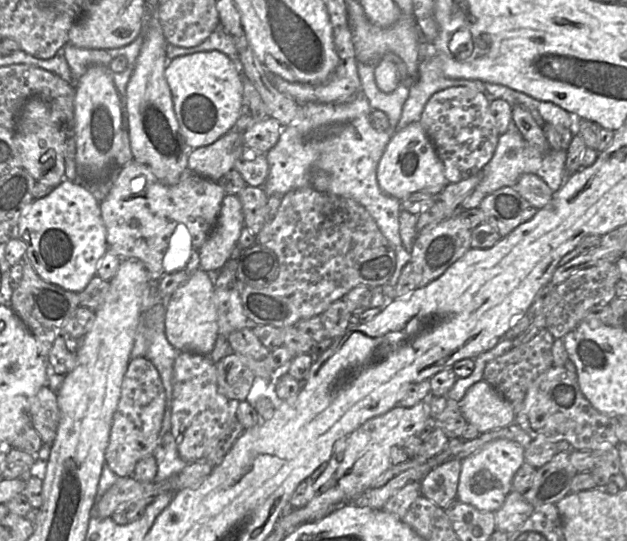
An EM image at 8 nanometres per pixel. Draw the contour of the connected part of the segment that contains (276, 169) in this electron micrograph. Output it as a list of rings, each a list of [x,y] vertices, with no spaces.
[[[359,91],[351,101],[346,102],[346,103],[324,104],[324,103],[309,102],[309,103],[300,105],[295,118],[290,122],[289,125],[282,127],[280,137],[279,137],[277,144],[266,153],[266,158],[267,158],[268,165],[269,165],[269,173],[262,187],[268,196],[275,194],[275,195],[282,197],[283,195],[285,195],[286,193],[290,191],[293,191],[299,188],[303,188],[303,187],[312,187],[311,185],[312,168],[318,168],[319,170],[322,170],[323,172],[325,172],[329,178],[328,187],[326,190],[321,190],[319,192],[329,192],[339,197],[350,198],[352,200],[355,200],[359,204],[361,204],[369,212],[369,214],[373,217],[373,219],[375,220],[378,228],[380,229],[384,237],[390,242],[390,244],[394,248],[395,256],[396,256],[396,263],[395,263],[394,272],[391,278],[389,279],[389,284],[394,287],[398,282],[401,270],[406,265],[406,263],[410,261],[410,253],[407,252],[407,250],[405,250],[405,248],[403,247],[401,238],[400,238],[399,214],[402,210],[400,200],[398,200],[397,198],[393,196],[385,194],[380,189],[378,185],[378,181],[377,181],[377,166],[378,166],[379,160],[385,150],[386,145],[388,144],[389,140],[394,134],[389,134],[389,128],[386,131],[382,131],[382,132],[378,132],[377,130],[375,130],[371,126],[370,121],[369,121],[369,115],[371,111],[372,111],[372,108],[369,104],[369,101],[362,91]]]

